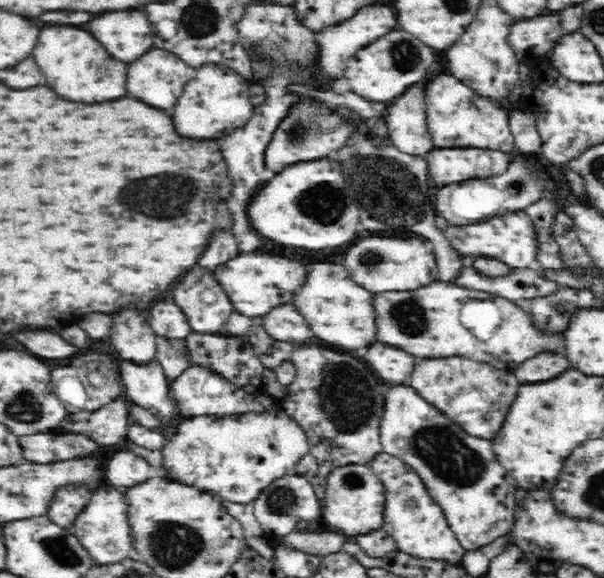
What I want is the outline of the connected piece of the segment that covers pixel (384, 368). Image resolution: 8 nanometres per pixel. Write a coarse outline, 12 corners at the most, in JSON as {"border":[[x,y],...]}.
{"border":[[390,344],[370,346],[366,360],[384,380],[404,384],[412,354]]}

